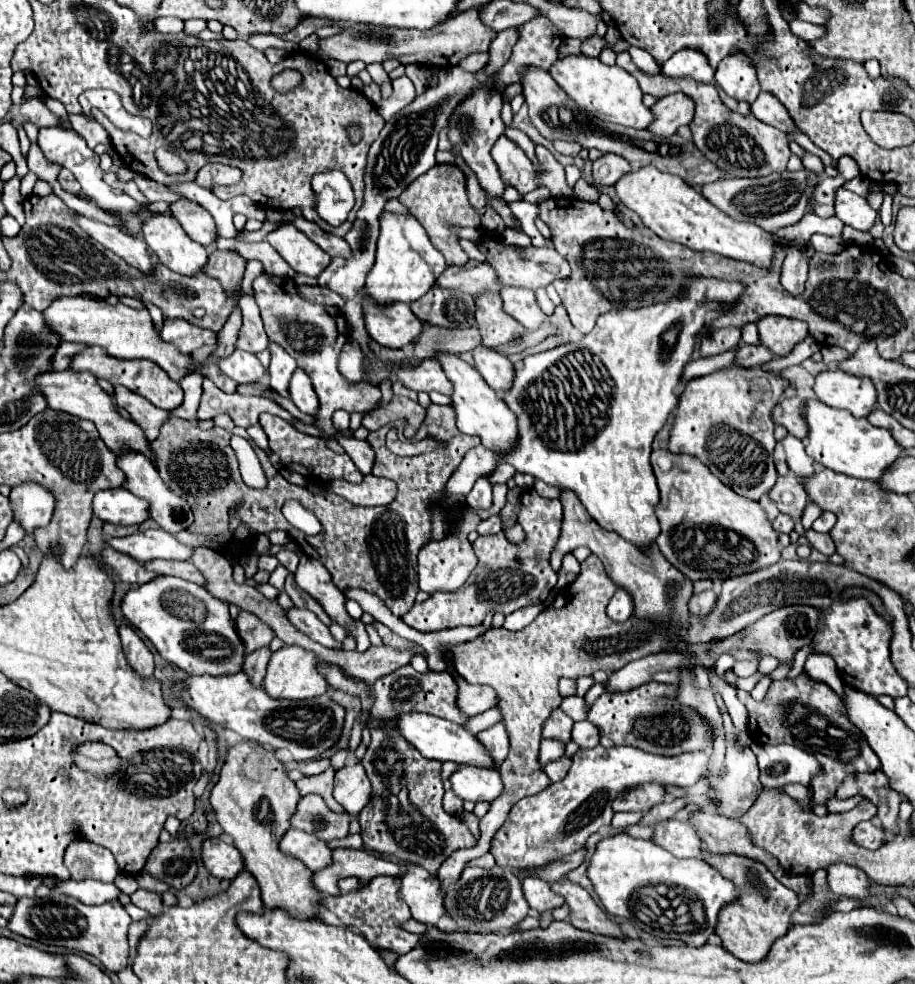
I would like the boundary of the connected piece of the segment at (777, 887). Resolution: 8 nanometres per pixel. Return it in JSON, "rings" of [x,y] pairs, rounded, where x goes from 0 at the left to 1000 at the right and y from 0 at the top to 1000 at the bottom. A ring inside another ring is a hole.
{"rings":[[[769,863],[769,865],[767,865],[767,873],[772,873],[774,877],[778,877],[778,879],[780,879],[793,893],[798,893],[798,895],[804,899],[804,903],[807,903],[807,912],[804,912],[800,918],[793,918],[793,920],[789,922],[787,930],[785,930],[783,950],[789,954],[789,962],[796,964],[800,971],[804,971],[804,973],[811,975],[811,977],[824,979],[824,977],[835,975],[835,971],[842,966],[844,958],[846,958],[852,950],[857,950],[857,946],[861,946],[861,942],[863,942],[863,928],[872,922],[872,910],[870,910],[866,903],[857,901],[857,899],[835,881],[835,877],[828,877],[828,875],[824,875],[824,873],[820,873],[820,871],[813,871],[813,869],[783,869],[783,867]]]}

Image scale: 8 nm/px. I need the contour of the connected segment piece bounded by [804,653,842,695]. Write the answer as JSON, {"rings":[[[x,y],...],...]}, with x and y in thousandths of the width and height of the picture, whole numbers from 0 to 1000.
{"rings":[[[887,664],[887,666],[881,670],[879,682],[881,682],[887,690],[901,692],[901,694],[903,694],[905,698],[909,698],[916,706],[920,706],[920,692],[918,692],[918,686],[916,686],[916,680],[914,680],[914,672],[907,670],[907,666]]]}

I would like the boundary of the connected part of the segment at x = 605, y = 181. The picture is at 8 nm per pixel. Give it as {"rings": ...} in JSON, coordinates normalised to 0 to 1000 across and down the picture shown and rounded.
{"rings":[[[660,155],[647,166],[647,184],[649,188],[671,188],[682,174],[689,174],[689,168],[682,160],[673,155]]]}

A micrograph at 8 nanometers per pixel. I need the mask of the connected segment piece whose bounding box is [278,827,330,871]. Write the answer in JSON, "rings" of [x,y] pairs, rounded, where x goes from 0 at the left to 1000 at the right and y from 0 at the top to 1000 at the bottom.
{"rings":[[[317,840],[306,853],[306,865],[328,873],[337,883],[348,885],[361,873],[361,861],[352,853],[345,853],[328,842]]]}

